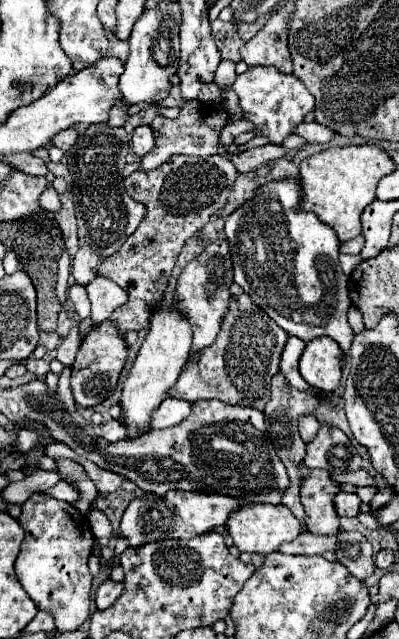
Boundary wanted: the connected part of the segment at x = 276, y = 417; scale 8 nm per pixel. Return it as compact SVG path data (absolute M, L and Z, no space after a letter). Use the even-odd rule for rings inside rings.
M278 372L274 374L271 380L271 398L270 402L266 404L266 410L264 410L264 417L266 422L266 430L274 440L274 446L276 446L276 452L280 456L280 460L284 462L284 466L288 468L288 476L290 476L290 488L286 490L286 496L282 496L282 504L290 508L290 512L300 520L302 524L302 532L308 532L308 526L306 526L306 512L300 504L300 496L298 496L298 484L300 484L300 478L298 478L298 464L302 462L304 454L306 454L306 444L302 442L300 434L298 434L298 416L302 416L306 410L306 402L302 400L322 400L318 394L312 394L312 392L296 390L288 384L288 380Z

